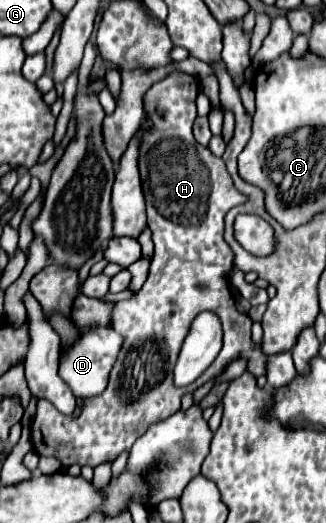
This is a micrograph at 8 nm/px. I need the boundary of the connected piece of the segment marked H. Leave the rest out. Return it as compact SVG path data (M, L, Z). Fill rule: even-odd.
M172 71L164 79L156 81L142 97L144 113L164 113L160 121L154 121L150 129L144 131L140 141L140 155L138 155L138 169L140 169L140 181L142 181L142 193L146 199L146 215L148 215L148 227L152 229L154 239L154 259L150 263L150 277L140 289L140 293L128 301L118 301L112 313L112 327L124 337L124 345L120 349L120 357L116 365L112 367L108 387L100 397L92 397L84 401L84 407L80 409L78 417L72 415L60 415L58 409L54 409L46 399L36 401L36 415L32 421L32 445L38 455L50 455L56 457L64 467L70 467L72 463L90 465L96 467L106 461L114 461L120 453L130 451L134 441L142 437L150 425L168 419L176 411L180 411L180 401L186 393L196 391L206 381L218 377L232 361L244 359L246 371L254 377L260 377L266 373L266 355L258 345L254 345L250 327L252 319L236 309L236 301L230 293L228 283L228 271L232 269L232 249L224 241L224 215L238 203L244 203L246 197L236 191L232 177L226 171L226 165L220 157L212 155L212 151L204 145L200 145L192 135L192 125L196 119L196 95L200 91L198 77ZM212 311L220 317L222 331L224 331L224 345L216 361L210 365L210 369L204 371L200 379L196 379L188 387L176 387L174 385L174 361L180 353L182 341L188 335L192 319L202 313Z

